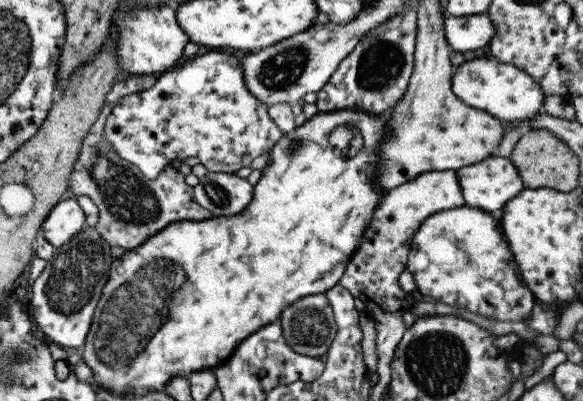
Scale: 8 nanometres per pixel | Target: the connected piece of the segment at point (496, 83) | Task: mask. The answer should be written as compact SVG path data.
M490 55L464 60L458 67L455 67L451 76L451 90L462 103L475 107L477 110L485 111L501 122L526 121L537 113L544 111L542 100L545 93L534 79L520 68L507 63L500 63L500 60L494 59Z

